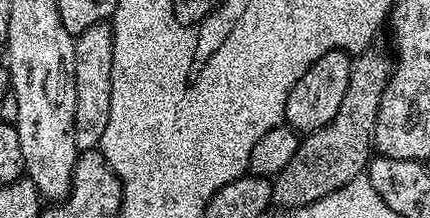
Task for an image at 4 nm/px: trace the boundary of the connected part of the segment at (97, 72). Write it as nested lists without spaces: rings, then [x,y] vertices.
[[[108,23],[96,24],[87,30],[83,30],[80,36],[74,39],[75,46],[75,142],[78,149],[97,148],[103,138],[103,130],[107,130],[107,118],[111,118],[111,66],[113,65],[113,30]]]

